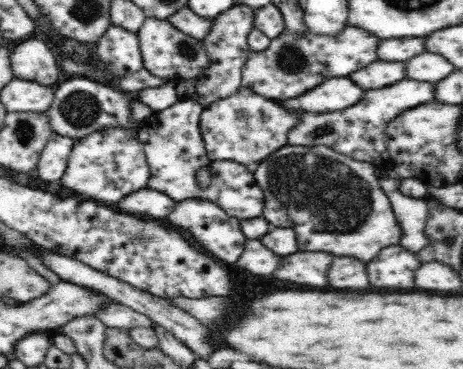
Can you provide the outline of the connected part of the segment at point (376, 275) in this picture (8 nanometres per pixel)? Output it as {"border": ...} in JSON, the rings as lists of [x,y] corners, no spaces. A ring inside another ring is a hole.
{"border":[[[401,244],[391,245],[381,249],[379,257],[367,263],[367,271],[369,271],[369,283],[373,287],[381,287],[381,289],[409,289],[413,287],[413,269],[419,267],[417,256],[413,252],[409,252]]]}

